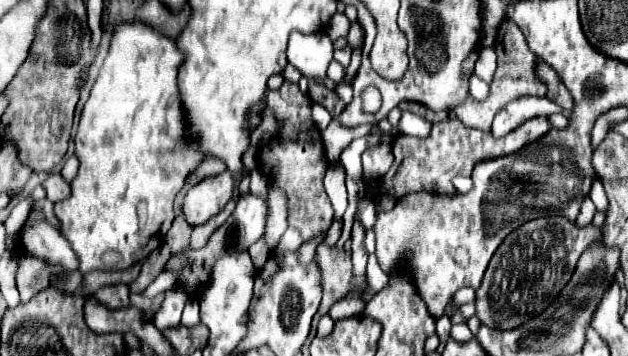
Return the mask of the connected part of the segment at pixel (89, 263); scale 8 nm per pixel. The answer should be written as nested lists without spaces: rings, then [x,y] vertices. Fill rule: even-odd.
[[[140,21],[120,23],[114,27],[110,53],[96,83],[92,85],[90,99],[82,109],[78,133],[74,137],[74,153],[80,161],[78,175],[70,183],[70,197],[54,203],[60,233],[72,245],[80,263],[78,271],[82,275],[94,269],[128,269],[144,251],[148,251],[156,233],[158,245],[164,243],[164,237],[174,221],[174,197],[184,185],[184,177],[200,163],[194,151],[190,151],[190,157],[184,159],[176,157],[174,151],[174,145],[186,137],[182,125],[182,103],[176,85],[178,65],[182,59],[184,55],[172,39],[164,39]],[[140,203],[144,203],[144,225],[138,217]]]

